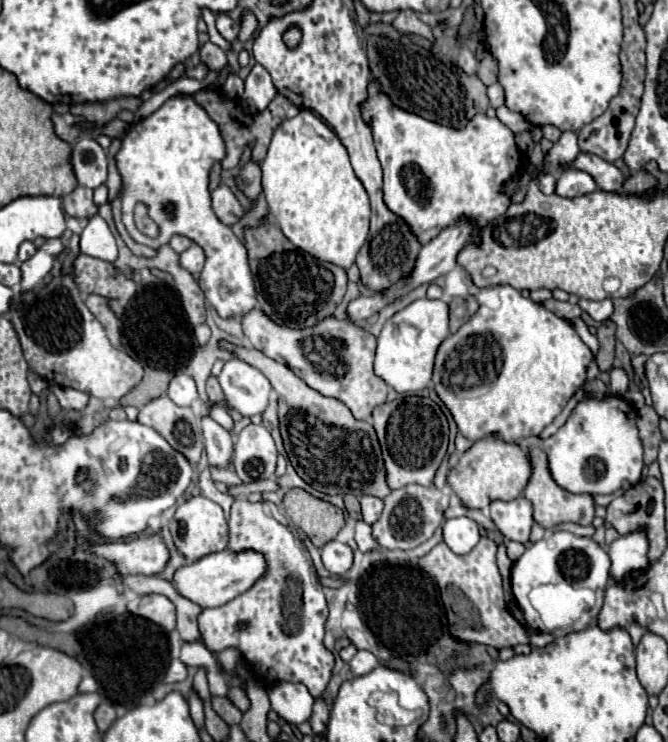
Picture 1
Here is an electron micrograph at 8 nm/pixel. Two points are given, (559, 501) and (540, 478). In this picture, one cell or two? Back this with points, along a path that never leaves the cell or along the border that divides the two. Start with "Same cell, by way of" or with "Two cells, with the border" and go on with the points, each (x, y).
Same cell, by way of (553, 489)

